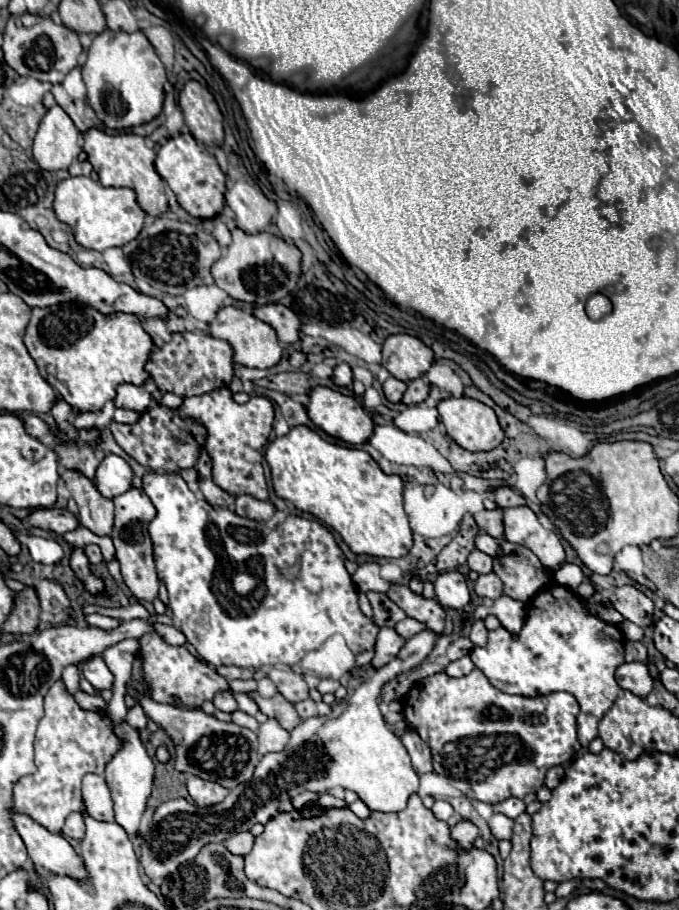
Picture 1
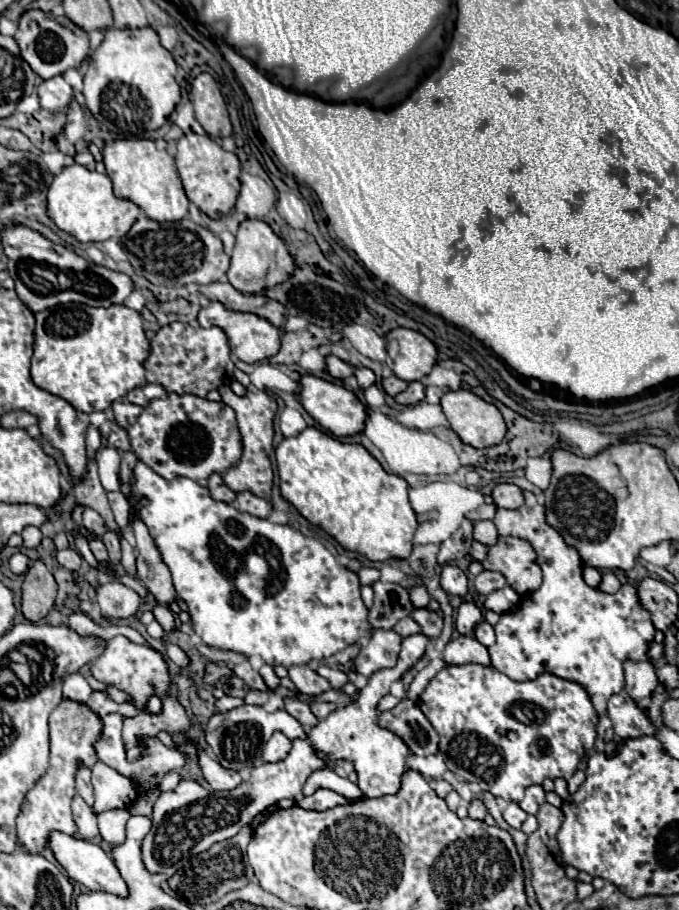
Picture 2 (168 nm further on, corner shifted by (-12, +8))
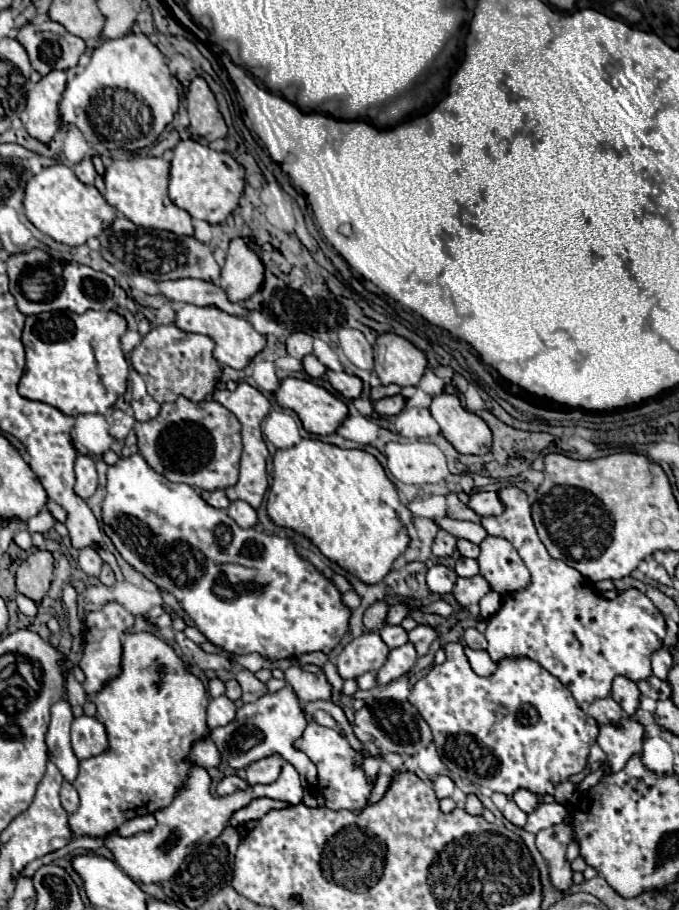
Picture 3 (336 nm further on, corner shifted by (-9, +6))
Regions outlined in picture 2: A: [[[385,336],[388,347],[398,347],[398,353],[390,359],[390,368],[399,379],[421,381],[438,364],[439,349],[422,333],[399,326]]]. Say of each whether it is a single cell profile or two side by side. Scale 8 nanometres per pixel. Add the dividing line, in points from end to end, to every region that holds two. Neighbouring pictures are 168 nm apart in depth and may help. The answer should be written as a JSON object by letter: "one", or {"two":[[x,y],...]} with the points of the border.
{"A":"one"}

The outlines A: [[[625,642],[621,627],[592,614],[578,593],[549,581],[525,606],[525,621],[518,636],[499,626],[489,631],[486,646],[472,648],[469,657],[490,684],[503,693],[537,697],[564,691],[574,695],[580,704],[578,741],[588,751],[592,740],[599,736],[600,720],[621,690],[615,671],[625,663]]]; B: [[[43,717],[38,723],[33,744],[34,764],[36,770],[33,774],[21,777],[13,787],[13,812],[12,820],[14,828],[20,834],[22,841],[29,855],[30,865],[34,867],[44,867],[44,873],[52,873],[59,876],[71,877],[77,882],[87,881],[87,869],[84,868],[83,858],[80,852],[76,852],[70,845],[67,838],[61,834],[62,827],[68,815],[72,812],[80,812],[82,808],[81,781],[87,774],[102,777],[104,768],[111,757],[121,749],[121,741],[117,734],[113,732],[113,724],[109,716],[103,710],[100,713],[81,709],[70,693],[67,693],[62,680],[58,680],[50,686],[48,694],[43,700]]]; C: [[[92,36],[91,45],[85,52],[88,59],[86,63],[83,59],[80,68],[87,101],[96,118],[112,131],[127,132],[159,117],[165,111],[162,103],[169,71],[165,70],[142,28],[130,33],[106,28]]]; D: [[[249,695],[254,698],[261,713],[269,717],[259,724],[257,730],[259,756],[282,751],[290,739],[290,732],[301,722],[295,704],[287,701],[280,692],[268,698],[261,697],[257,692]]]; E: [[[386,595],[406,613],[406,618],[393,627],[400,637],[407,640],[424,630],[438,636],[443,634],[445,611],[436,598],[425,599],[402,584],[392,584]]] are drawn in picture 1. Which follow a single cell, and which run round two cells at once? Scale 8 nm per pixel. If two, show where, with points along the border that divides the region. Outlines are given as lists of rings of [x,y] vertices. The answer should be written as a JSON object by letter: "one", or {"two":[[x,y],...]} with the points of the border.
{"A":"one","B":{"two":[[13,812],[27,814],[51,832],[60,834]]},"C":"one","D":{"two":[[268,718],[273,718],[289,732]]},"E":{"two":[[406,616],[419,620],[425,629]]}}

